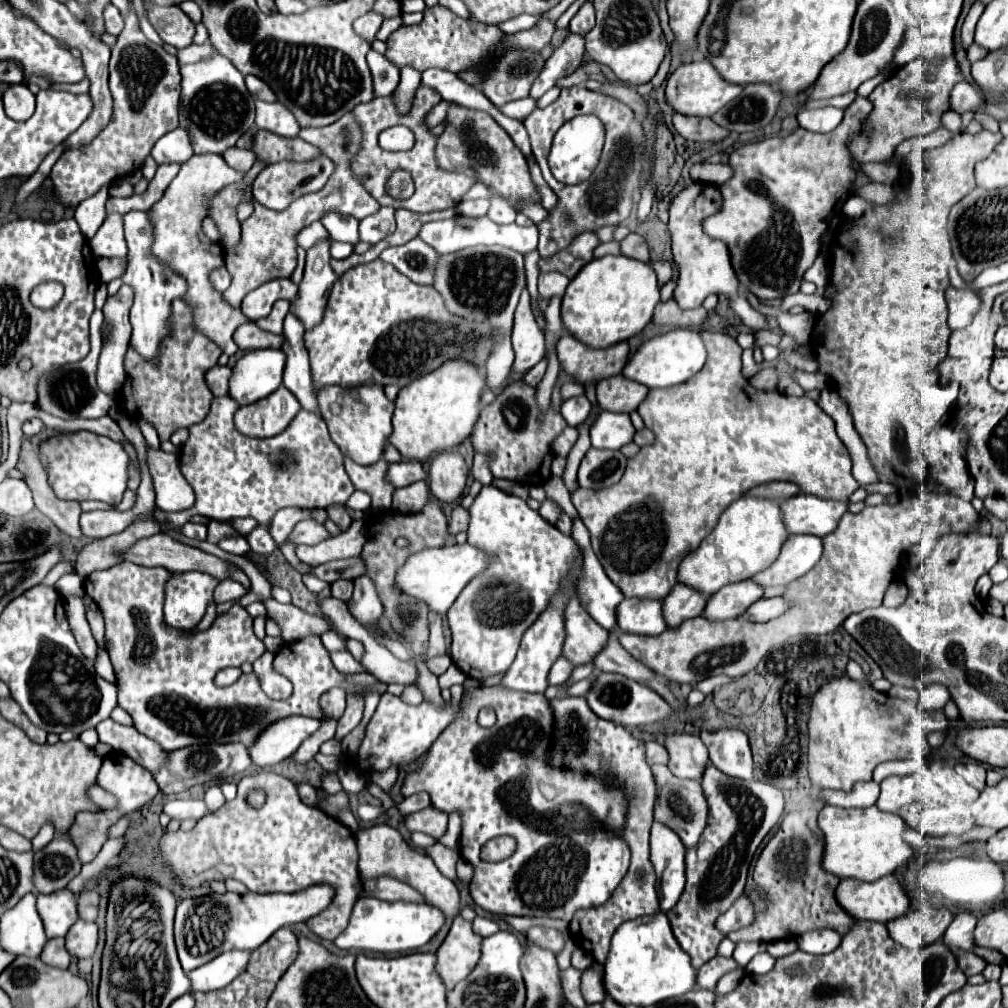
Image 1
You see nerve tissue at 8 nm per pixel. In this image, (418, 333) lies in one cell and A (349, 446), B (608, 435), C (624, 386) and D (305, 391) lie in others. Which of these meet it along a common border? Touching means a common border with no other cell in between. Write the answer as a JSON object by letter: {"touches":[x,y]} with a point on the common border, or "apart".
{"A":{"touches":[359,385]},"B":"apart","C":"apart","D":{"touches":[309,363]}}

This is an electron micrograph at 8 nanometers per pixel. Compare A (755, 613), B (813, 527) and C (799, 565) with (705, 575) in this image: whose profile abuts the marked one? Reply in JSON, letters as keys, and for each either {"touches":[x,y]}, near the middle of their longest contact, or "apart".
{"A":"apart","B":{"touches":[782,518]},"C":{"touches":[773,561]}}

